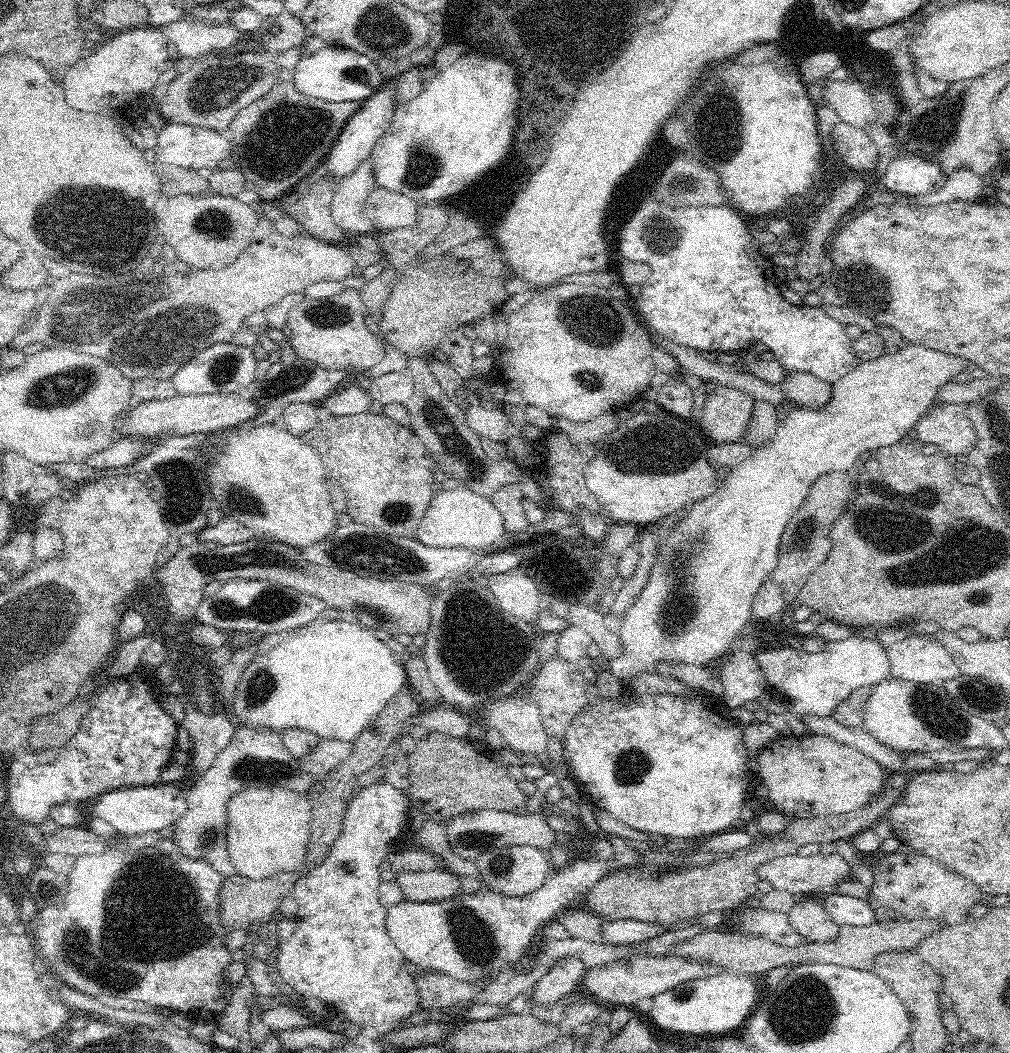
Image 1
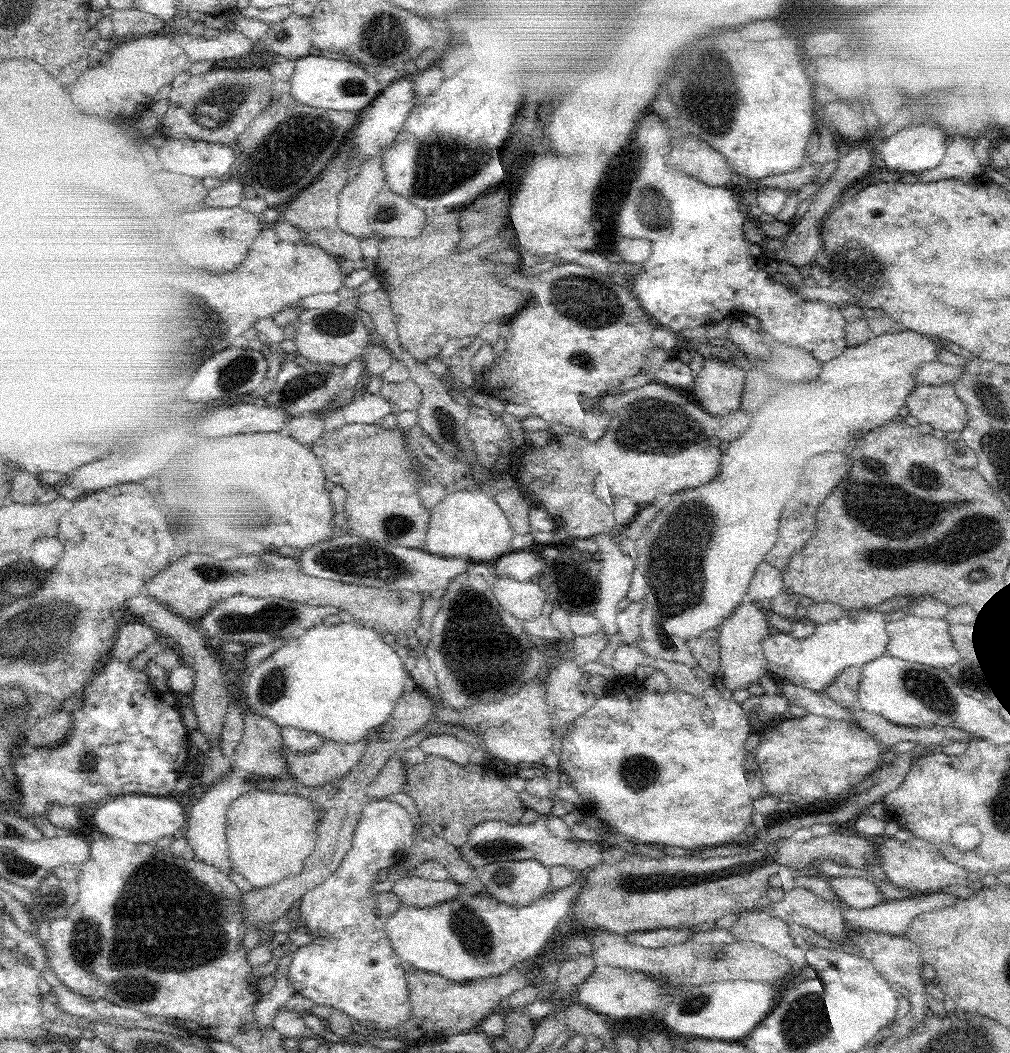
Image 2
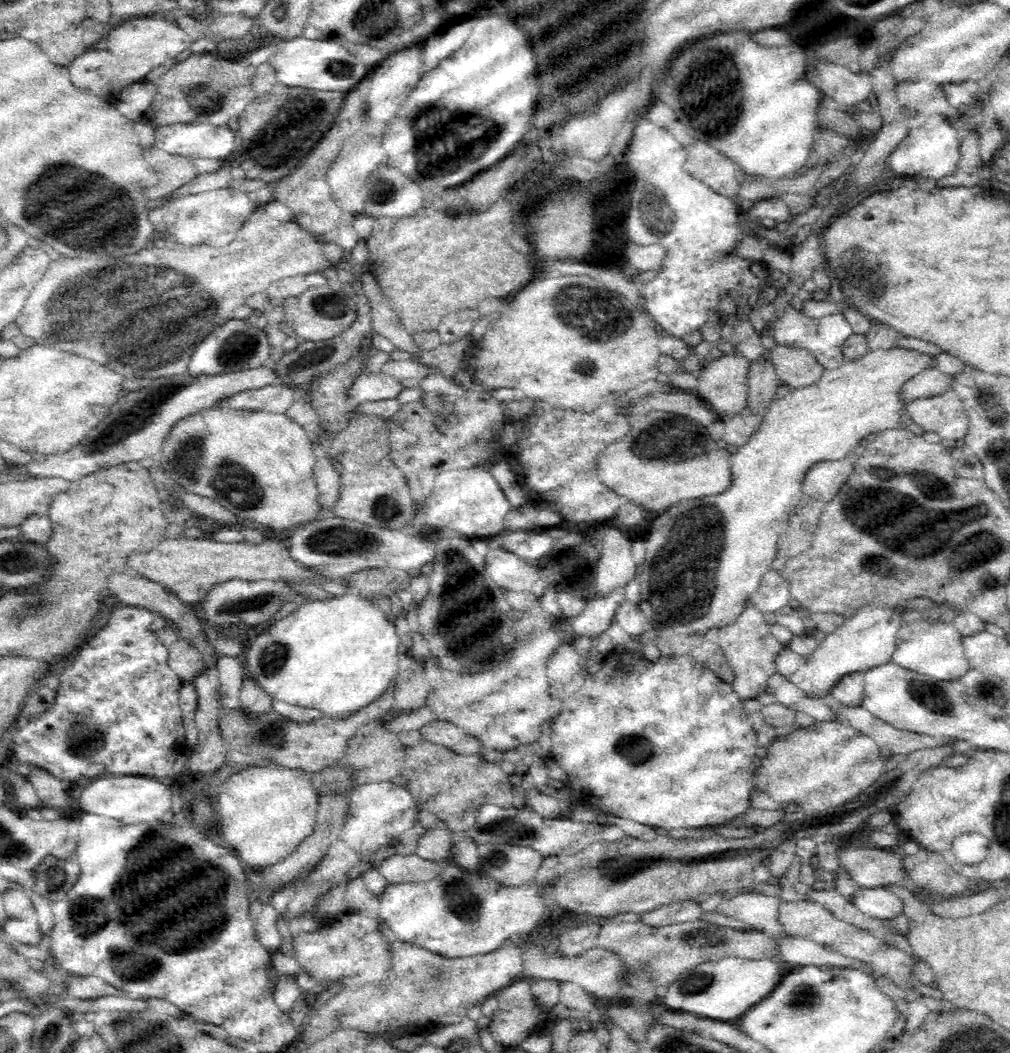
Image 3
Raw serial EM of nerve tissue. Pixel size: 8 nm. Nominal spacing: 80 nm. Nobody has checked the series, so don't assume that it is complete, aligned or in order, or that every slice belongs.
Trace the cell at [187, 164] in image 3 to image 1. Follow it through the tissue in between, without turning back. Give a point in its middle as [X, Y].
[176, 180]

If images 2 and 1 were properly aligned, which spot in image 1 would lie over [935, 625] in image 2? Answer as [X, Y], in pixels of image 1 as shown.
[940, 639]

